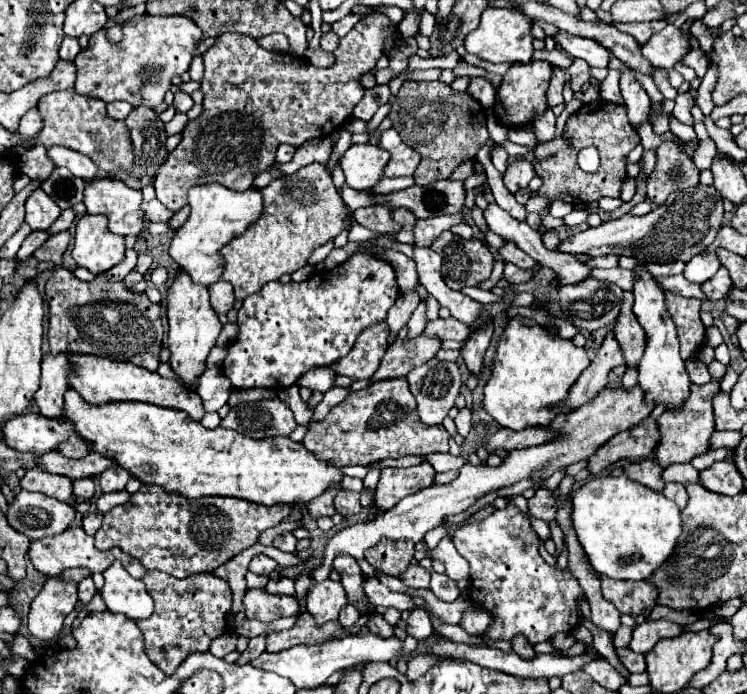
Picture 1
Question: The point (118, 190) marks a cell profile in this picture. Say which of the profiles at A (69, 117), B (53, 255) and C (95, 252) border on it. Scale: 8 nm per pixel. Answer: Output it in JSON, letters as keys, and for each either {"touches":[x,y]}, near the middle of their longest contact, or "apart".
{"A":{"touches":[109,175]},"B":"apart","C":{"touches":[107,223]}}

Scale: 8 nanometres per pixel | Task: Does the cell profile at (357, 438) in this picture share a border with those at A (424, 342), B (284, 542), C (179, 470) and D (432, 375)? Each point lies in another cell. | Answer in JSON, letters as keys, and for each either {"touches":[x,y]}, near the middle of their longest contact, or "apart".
{"A":{"touches":[388,379]},"B":"apart","C":{"touches":[318,457]},"D":{"touches":[416,407]}}

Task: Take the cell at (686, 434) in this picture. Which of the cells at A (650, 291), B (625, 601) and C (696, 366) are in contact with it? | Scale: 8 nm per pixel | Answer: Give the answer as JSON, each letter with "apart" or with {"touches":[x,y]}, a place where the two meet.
{"A":{"touches":[685,402]},"B":"apart","C":{"touches":[702,384]}}

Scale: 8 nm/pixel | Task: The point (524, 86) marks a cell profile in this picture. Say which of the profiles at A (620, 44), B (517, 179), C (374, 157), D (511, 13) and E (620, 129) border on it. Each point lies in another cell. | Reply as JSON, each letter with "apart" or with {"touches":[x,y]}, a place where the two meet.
{"A":"apart","B":"apart","C":"apart","D":{"touches":[522,63]},"E":"apart"}

